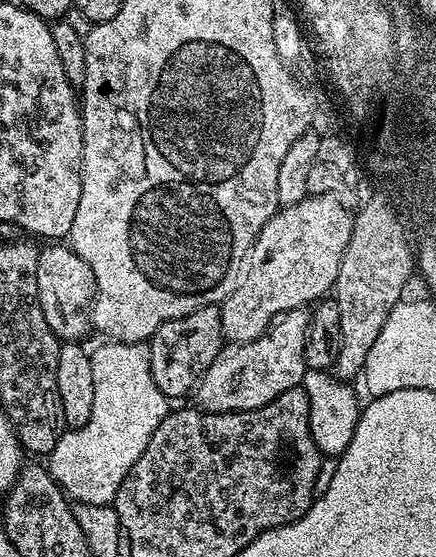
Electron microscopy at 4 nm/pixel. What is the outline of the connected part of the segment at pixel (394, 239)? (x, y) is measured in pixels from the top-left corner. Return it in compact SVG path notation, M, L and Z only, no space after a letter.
M369 199L362 205L361 212L353 215L351 241L347 241L343 261L339 265L335 298L339 305L341 344L331 371L342 381L353 381L351 379L364 372L367 353L371 353L371 345L375 345L375 337L379 337L379 329L383 329L387 313L402 302L405 286L415 275L415 252L402 216L396 213L394 204L385 199Z

